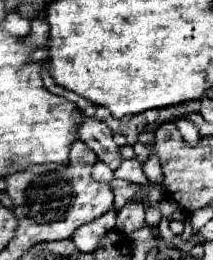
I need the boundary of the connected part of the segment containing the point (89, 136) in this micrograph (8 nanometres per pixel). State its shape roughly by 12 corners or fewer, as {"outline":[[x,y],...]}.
{"outline":[[83,117],[79,139],[113,171],[123,157],[105,123]]}

